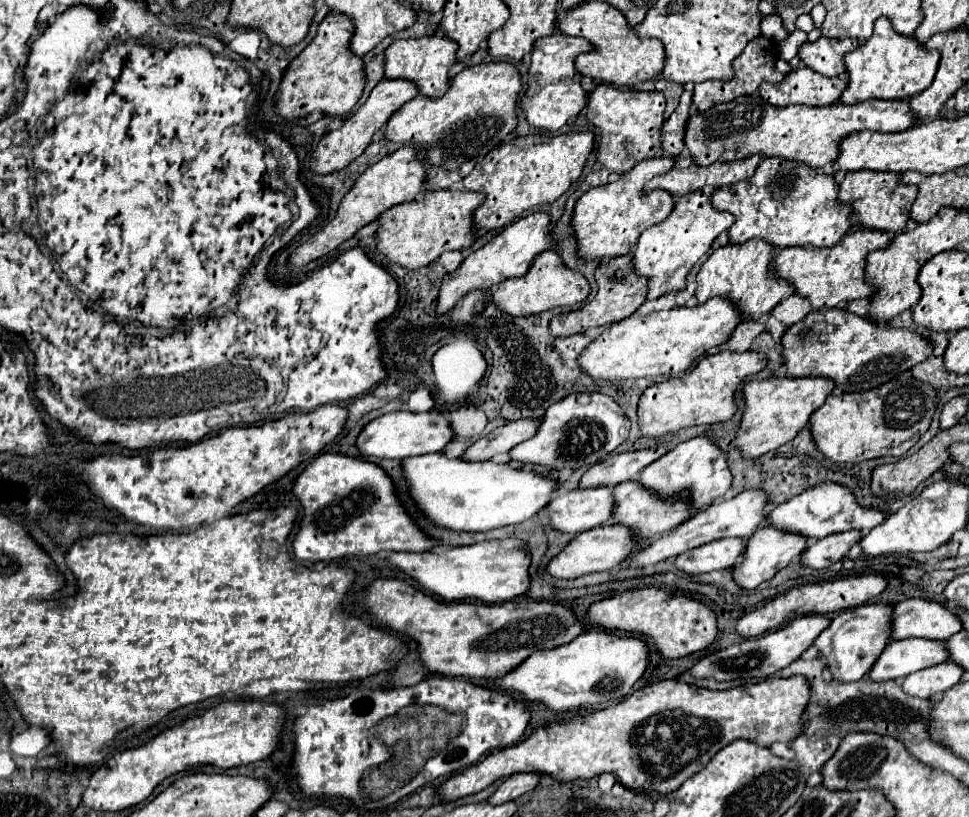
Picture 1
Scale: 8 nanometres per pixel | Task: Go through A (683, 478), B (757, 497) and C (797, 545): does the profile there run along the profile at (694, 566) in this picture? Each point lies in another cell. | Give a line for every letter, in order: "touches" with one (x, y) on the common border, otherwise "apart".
A: apart
B: touches (709, 542)
C: touches (745, 548)

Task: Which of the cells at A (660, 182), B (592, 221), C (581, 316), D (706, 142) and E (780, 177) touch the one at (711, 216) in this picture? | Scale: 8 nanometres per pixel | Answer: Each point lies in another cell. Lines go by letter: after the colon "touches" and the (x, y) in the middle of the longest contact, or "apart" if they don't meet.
A: touches (689, 192)
B: touches (653, 224)
C: touches (641, 275)
D: apart
E: touches (723, 210)

